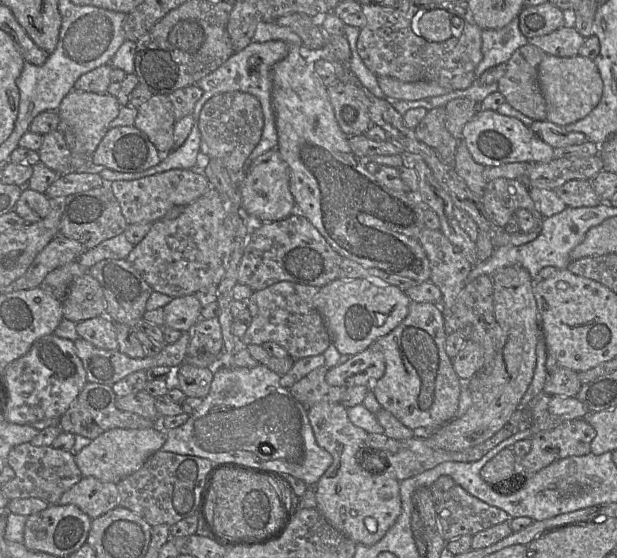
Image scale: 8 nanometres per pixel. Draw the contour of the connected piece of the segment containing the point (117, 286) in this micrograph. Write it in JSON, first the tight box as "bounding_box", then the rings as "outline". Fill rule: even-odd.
{"bounding_box":[63,259,153,329],"outline":[[[107,259],[89,269],[89,273],[76,278],[63,298],[63,317],[75,323],[106,315],[115,324],[140,329],[140,320],[153,289],[126,259]]]}

